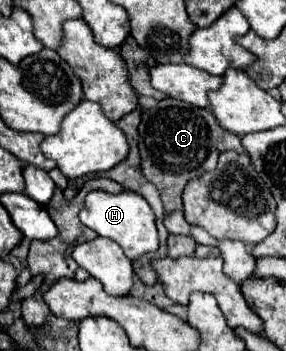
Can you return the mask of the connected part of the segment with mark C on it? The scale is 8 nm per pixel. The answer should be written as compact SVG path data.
M162 99L156 107L144 109L138 133L144 177L158 187L166 213L182 209L182 191L186 183L198 175L198 165L208 157L208 151L244 151L240 137L222 129L208 109L178 99Z

